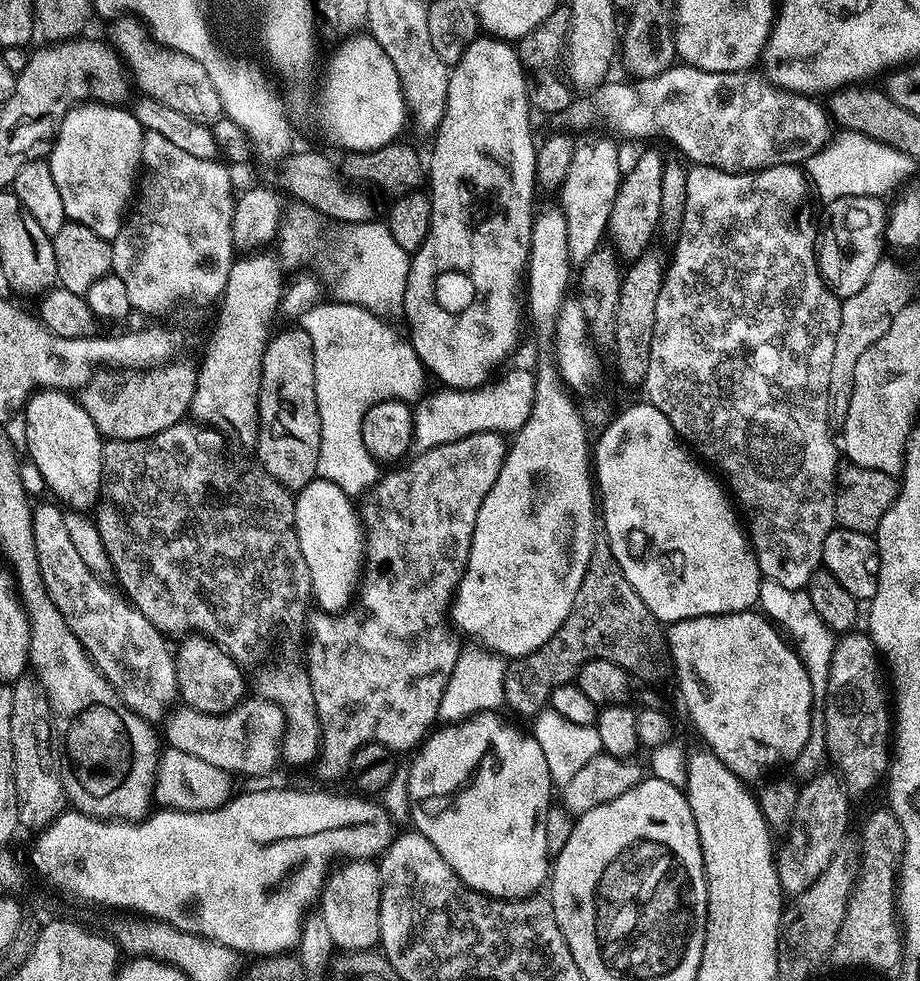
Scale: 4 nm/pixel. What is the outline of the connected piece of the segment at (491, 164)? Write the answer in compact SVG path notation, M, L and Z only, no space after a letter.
M477 38L448 77L446 110L431 141L432 157L426 160L426 184L432 202L430 230L426 242L411 253L402 309L418 358L446 388L467 390L489 383L491 372L516 344L520 328L516 284L528 262L534 219L532 194L536 191L538 144L532 141L528 112L528 81L515 47L507 40Z

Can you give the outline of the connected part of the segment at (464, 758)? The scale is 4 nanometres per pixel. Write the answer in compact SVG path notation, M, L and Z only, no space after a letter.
M477 712L465 720L448 722L440 727L437 727L419 745L418 751L411 757L413 760L412 765L408 768L408 784L406 783L408 794L406 808L407 811L412 811L411 827L415 831L421 832L432 843L434 850L438 850L438 854L442 854L442 858L446 858L446 862L452 867L454 874L458 874L458 878L466 886L484 892L487 896L497 896L500 900L523 900L539 893L540 887L543 884L545 887L550 876L550 857L546 850L546 814L553 803L554 785L550 778L550 766L546 766L546 758L543 757L542 748L538 746L535 736L531 734L523 736L514 725L507 724L496 712Z

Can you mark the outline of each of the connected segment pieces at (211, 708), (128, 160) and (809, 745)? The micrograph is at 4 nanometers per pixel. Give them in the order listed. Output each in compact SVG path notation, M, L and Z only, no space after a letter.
M188 634L179 641L180 649L177 647L174 652L176 662L176 686L178 696L187 707L205 712L206 714L214 714L215 716L222 715L223 712L228 712L235 708L241 700L245 699L244 692L244 676L240 673L241 665L233 660L223 648L216 645L213 640L207 636L199 634Z
M81 102L68 111L47 161L71 223L90 226L109 242L117 236L138 188L144 134L136 115L124 106Z
M763 579L760 583L758 604L761 611L777 625L782 624L781 629L785 635L794 640L794 651L799 660L803 662L804 668L812 676L812 686L814 689L812 706L812 730L810 738L806 740L806 746L792 763L792 770L802 778L809 779L818 771L818 766L825 761L827 748L825 746L825 694L829 682L829 664L833 656L833 646L836 641L835 633L826 626L822 618L818 615L818 610L814 607L807 589L789 590L786 586L781 586L773 580Z

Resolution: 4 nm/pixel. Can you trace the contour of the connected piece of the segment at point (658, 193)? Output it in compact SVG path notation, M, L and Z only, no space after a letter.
M646 150L641 160L630 171L623 173L620 189L614 198L614 206L608 222L607 239L617 257L631 262L642 253L649 251L652 235L657 235L660 227L660 210L662 204L662 170L665 157L652 150Z

